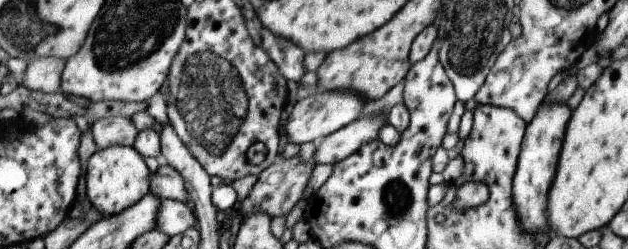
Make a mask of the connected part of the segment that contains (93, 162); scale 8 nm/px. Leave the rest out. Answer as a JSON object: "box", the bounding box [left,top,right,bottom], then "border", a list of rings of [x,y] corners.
{"box":[85,146,150,218],"border":[[[107,146],[93,152],[85,163],[85,195],[93,209],[97,209],[101,218],[119,214],[135,205],[139,198],[147,194],[150,173],[143,159],[132,146]]]}

